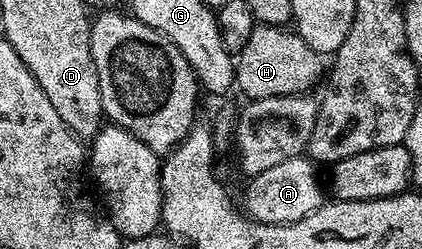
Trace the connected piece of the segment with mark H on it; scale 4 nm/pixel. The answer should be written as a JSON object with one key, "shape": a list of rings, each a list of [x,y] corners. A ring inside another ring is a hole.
{"shape":[[[258,24],[243,44],[240,54],[235,58],[235,86],[242,90],[246,99],[270,98],[271,96],[287,96],[288,94],[303,94],[312,91],[317,77],[321,74],[322,55],[316,54],[312,48],[298,36],[296,29],[285,26],[263,26]]]}

